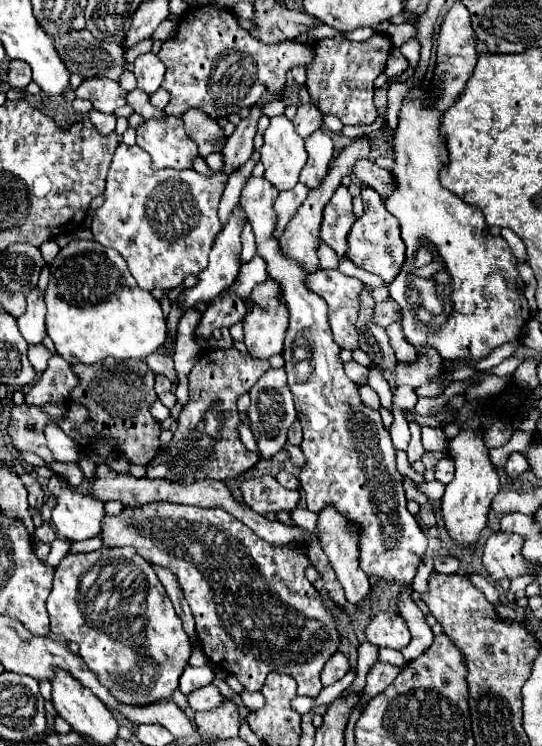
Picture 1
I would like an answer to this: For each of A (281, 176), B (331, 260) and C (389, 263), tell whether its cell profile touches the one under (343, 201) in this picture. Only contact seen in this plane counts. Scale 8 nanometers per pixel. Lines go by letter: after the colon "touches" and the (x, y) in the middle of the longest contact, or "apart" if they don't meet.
A: apart
B: touches (331, 248)
C: touches (347, 237)

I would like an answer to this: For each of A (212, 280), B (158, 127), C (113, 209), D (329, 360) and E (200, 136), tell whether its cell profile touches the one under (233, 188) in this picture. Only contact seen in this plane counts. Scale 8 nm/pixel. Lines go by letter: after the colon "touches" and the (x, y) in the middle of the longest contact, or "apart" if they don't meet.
A: touches (229, 213)
B: apart
C: touches (225, 186)
D: touches (242, 188)
E: apart

